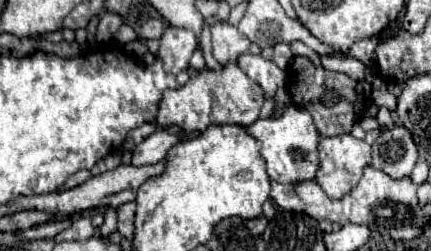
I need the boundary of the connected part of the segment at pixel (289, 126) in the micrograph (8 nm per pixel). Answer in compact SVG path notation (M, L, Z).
M291 104L279 118L257 120L255 124L251 124L249 134L263 142L261 156L267 162L271 180L283 184L301 184L315 180L319 170L319 130L305 108Z

